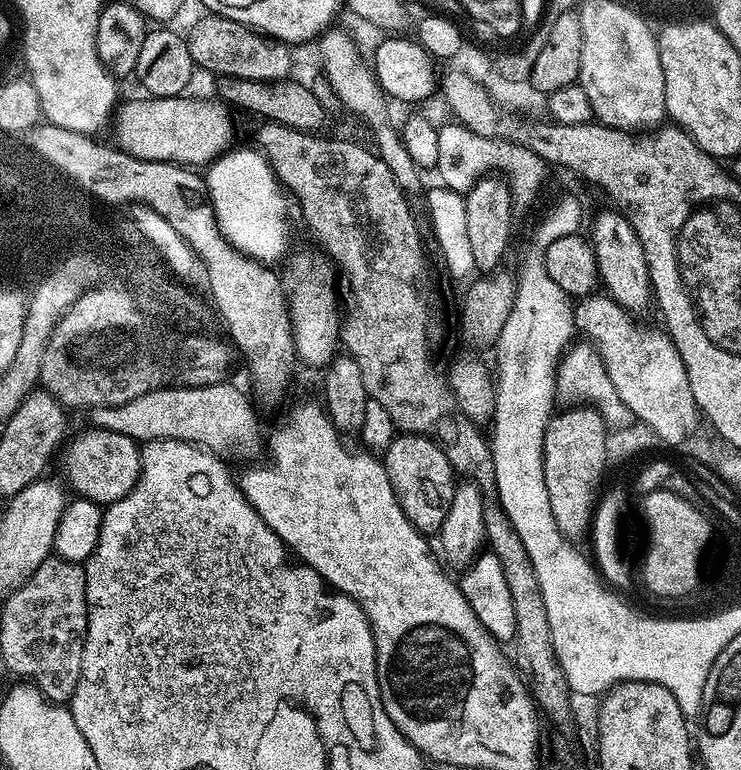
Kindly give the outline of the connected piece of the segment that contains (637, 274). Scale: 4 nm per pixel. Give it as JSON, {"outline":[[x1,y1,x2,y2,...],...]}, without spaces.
{"outline":[[619,210,600,212,592,220,590,243,596,255,596,265,607,295,617,300,624,308,636,312,644,308,653,299,652,279,648,273,646,254,642,242,634,234,630,222]]}

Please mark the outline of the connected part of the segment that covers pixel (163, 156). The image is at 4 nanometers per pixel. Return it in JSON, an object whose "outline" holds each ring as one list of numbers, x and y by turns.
{"outline":[[192,94,154,96,128,100,114,112,115,143,119,149,140,160,172,161,183,166,207,166,229,151,232,140,232,116,219,99,195,100]]}

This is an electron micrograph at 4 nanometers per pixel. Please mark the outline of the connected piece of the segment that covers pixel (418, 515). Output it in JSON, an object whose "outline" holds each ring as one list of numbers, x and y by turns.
{"outline":[[400,434,383,453,382,463,398,498,398,506,402,506,409,522,419,532,439,533,458,487,457,473,452,471,443,447,427,436]]}

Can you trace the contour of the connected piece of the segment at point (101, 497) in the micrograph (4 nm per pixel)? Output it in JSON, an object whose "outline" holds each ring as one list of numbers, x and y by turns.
{"outline":[[89,427,88,432,84,432,81,436,76,436,72,441,67,441,64,452,64,476,68,479,67,487,73,488,77,497,93,500,96,504,107,506,113,504,116,500,121,500,138,482,140,477,140,448,137,441,130,439,126,434,118,434,111,432,105,428]]}

